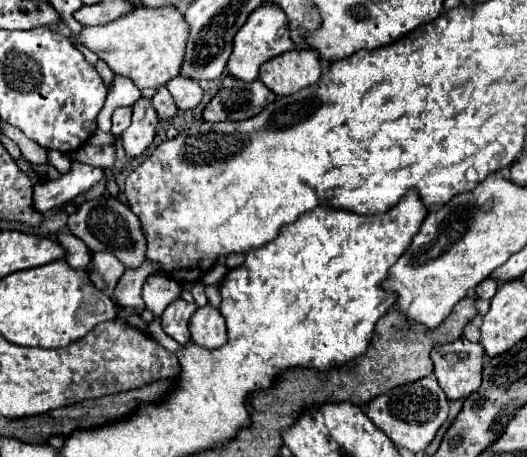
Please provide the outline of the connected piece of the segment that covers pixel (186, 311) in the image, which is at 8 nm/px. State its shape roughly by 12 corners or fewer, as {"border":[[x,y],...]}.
{"border":[[183,299],[161,313],[161,327],[177,343],[187,345],[195,303]]}

